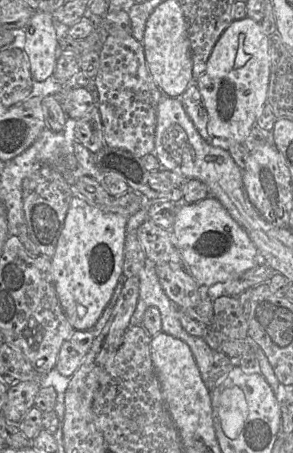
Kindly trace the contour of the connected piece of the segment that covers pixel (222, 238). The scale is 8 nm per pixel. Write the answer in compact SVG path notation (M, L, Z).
M213 195L195 203L180 203L172 231L182 266L201 287L227 283L261 262L248 233Z

